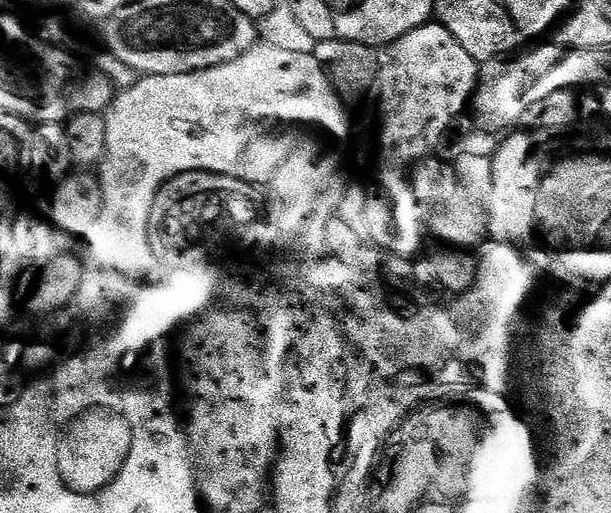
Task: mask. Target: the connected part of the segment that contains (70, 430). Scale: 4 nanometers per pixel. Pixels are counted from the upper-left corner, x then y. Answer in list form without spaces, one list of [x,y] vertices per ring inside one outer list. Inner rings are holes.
[[[89,410],[64,429],[58,446],[58,470],[64,485],[75,492],[100,492],[122,470],[132,449],[132,431],[111,410]]]

